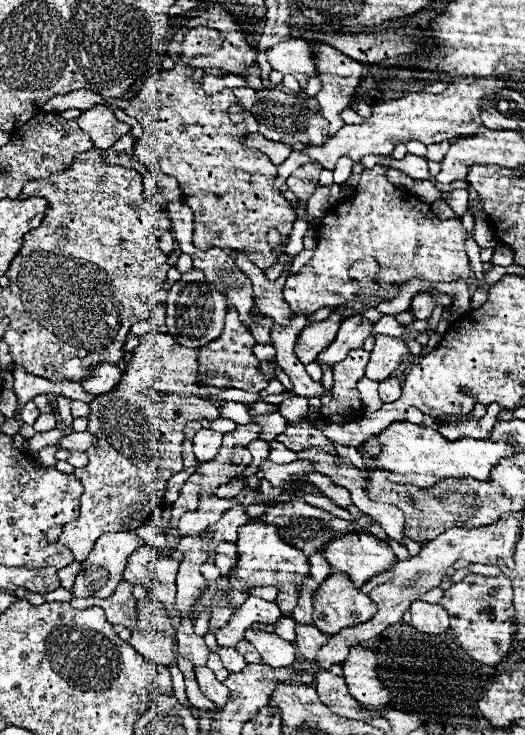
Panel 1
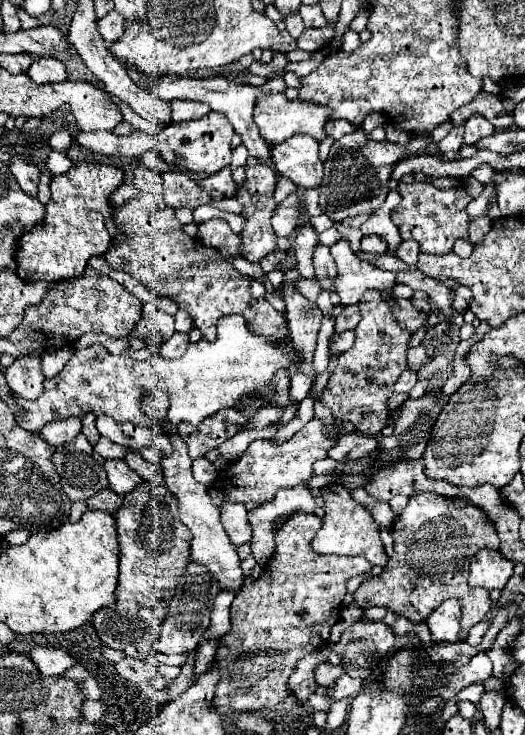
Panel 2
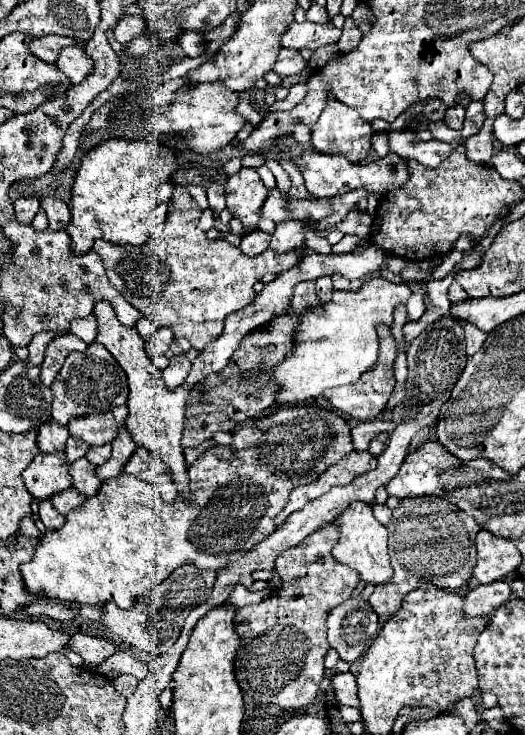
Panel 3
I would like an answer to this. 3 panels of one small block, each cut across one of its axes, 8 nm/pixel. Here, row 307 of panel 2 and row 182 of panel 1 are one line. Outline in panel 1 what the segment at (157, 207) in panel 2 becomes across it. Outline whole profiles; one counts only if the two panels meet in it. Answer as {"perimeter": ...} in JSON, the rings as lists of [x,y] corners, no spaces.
{"perimeter":[[[196,26],[190,28],[188,34],[182,40],[182,56],[176,60],[172,70],[162,70],[154,76],[150,76],[140,90],[134,94],[130,106],[126,108],[126,114],[136,118],[142,126],[142,136],[134,140],[134,158],[150,168],[158,166],[164,174],[174,176],[182,188],[182,194],[186,198],[186,204],[194,212],[194,244],[202,250],[218,246],[226,250],[228,254],[234,250],[246,252],[246,256],[260,268],[268,268],[276,264],[280,252],[276,248],[270,248],[266,244],[266,232],[278,230],[286,238],[292,232],[292,224],[296,220],[294,208],[290,208],[290,202],[282,198],[280,190],[272,188],[272,180],[276,178],[276,166],[268,162],[268,156],[264,152],[258,152],[254,148],[246,148],[242,142],[248,136],[246,124],[234,124],[230,120],[230,106],[240,104],[240,100],[234,96],[230,88],[224,88],[216,94],[206,94],[202,90],[200,82],[194,82],[196,68],[190,66],[190,62],[200,54],[212,54],[222,48],[222,36],[218,30],[208,26]]]}

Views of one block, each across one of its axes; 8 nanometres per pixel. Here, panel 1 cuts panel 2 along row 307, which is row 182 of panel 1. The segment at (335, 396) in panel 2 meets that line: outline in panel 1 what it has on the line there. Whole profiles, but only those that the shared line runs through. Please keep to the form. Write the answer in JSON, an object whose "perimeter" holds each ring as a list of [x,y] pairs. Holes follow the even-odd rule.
{"perimeter":[[[374,166],[370,170],[364,170],[360,176],[360,184],[356,188],[356,194],[350,200],[344,200],[336,204],[328,216],[318,224],[318,246],[314,250],[314,256],[308,264],[304,264],[296,274],[288,276],[284,282],[284,298],[292,312],[296,314],[314,314],[316,310],[324,306],[342,306],[346,302],[358,300],[358,302],[382,302],[396,296],[396,290],[400,284],[420,278],[420,280],[432,280],[432,282],[456,282],[456,280],[468,280],[470,278],[470,260],[466,254],[466,230],[462,228],[460,220],[440,220],[432,214],[430,204],[422,202],[418,196],[396,188],[390,184],[384,176],[384,166]],[[352,266],[356,272],[354,284],[362,284],[354,292],[352,284]]]}

